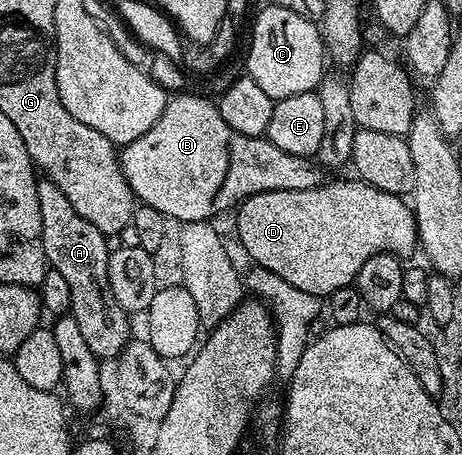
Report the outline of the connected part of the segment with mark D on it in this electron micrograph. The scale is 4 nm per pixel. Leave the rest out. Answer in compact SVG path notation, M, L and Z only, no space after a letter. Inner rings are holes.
M349 177L343 183L323 182L321 185L312 189L288 189L287 191L269 191L268 193L256 193L243 199L237 208L238 227L240 240L244 243L245 254L251 256L253 262L276 273L277 277L282 277L289 285L294 285L297 289L302 289L306 293L312 293L321 297L329 297L336 289L351 286L357 280L360 273L360 265L364 265L364 261L368 261L368 257L379 255L382 251L388 251L391 255L406 257L413 247L419 246L418 238L418 222L414 219L413 206L403 196L393 195L392 193L384 193L380 189L376 189L372 185L363 183L357 178Z

